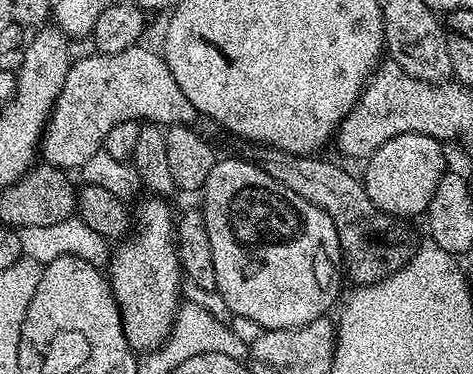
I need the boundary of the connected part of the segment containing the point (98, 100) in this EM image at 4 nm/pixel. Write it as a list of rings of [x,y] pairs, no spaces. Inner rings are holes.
[[[145,44],[133,45],[128,51],[118,54],[95,52],[94,57],[82,57],[73,62],[68,71],[68,79],[64,79],[64,87],[54,104],[54,112],[46,122],[44,136],[40,142],[40,153],[49,164],[59,169],[75,171],[86,165],[103,148],[103,141],[112,127],[125,121],[153,123],[159,127],[185,125],[195,120],[196,114],[192,103],[180,91],[172,71],[166,65],[165,56],[145,49]]]

